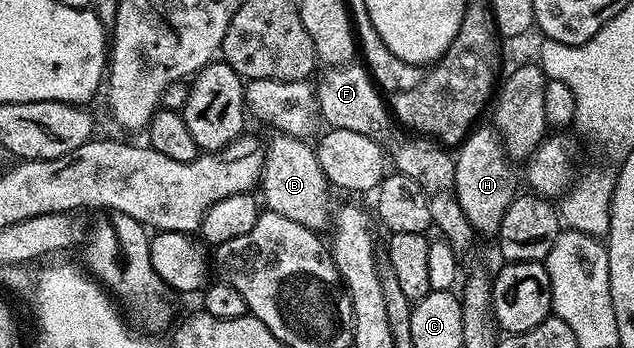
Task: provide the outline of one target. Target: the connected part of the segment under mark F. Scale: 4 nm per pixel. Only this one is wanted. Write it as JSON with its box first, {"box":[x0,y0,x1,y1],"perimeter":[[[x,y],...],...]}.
{"box":[315,64,391,138],"perimeter":[[[350,64],[330,67],[324,72],[319,84],[316,83],[315,93],[318,113],[330,129],[357,132],[372,138],[386,132],[391,123],[389,108],[365,67]]]}

